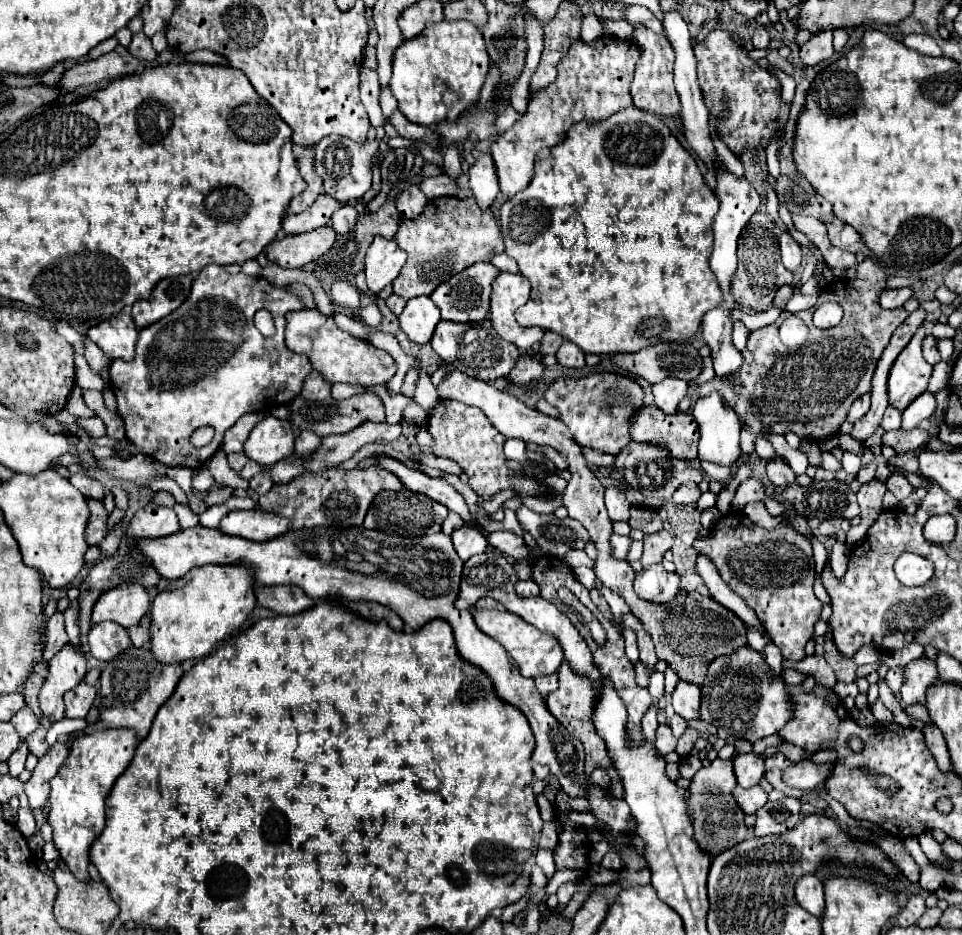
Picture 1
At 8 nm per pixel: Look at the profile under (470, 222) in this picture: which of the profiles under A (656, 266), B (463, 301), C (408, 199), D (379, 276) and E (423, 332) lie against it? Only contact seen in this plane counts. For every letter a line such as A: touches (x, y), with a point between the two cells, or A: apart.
A: touches (501, 233)
B: touches (457, 273)
C: touches (417, 215)
D: touches (406, 258)
E: touches (418, 295)

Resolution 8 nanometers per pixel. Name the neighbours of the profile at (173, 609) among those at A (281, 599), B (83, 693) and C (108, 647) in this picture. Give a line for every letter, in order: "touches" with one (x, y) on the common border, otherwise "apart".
A: touches (254, 593)
B: apart
C: apart

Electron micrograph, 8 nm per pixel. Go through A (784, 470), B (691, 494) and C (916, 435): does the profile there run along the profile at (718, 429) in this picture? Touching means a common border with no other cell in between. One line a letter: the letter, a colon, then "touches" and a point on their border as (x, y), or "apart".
A: apart
B: apart
C: apart

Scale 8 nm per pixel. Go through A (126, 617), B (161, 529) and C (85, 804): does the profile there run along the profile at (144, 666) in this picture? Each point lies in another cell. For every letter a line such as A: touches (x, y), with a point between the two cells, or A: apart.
A: apart
B: apart
C: touches (116, 728)

